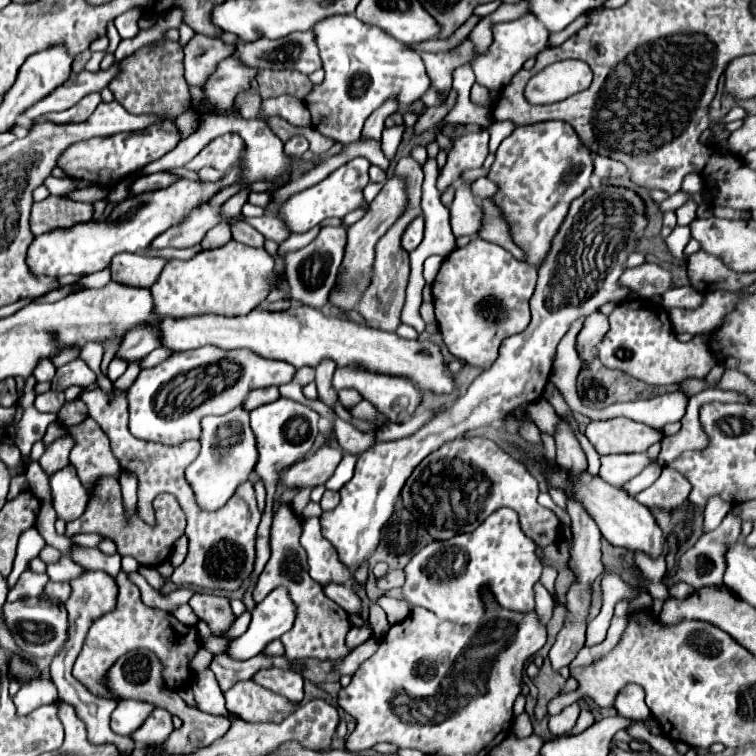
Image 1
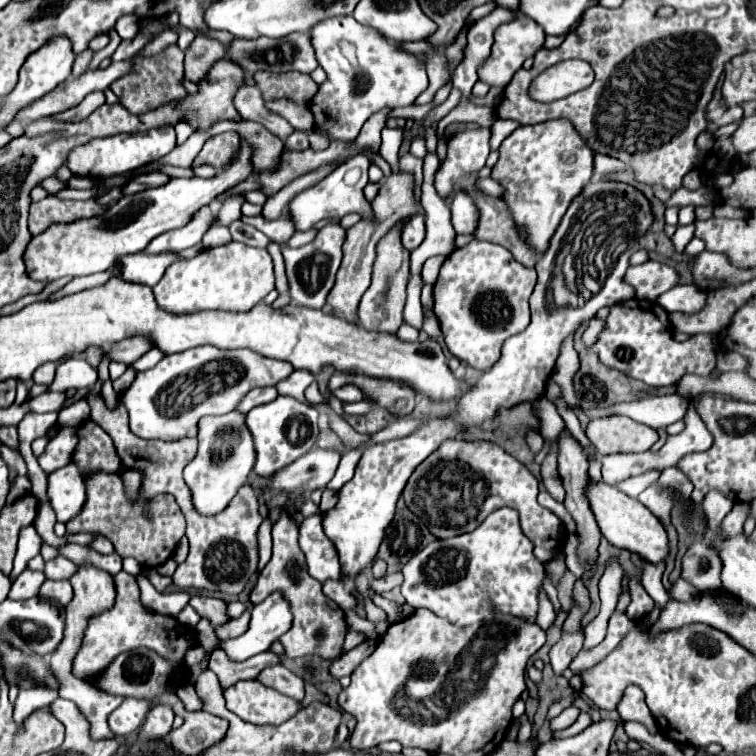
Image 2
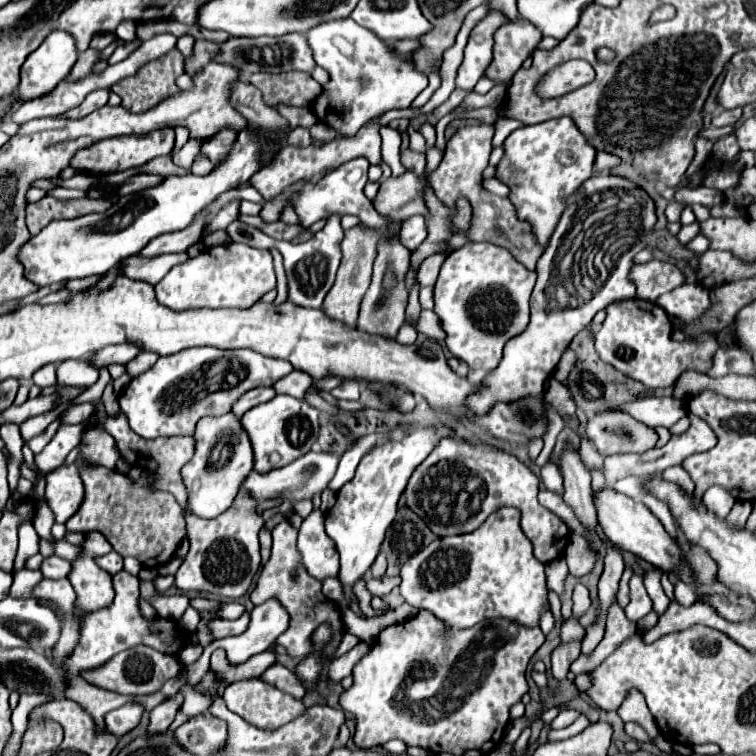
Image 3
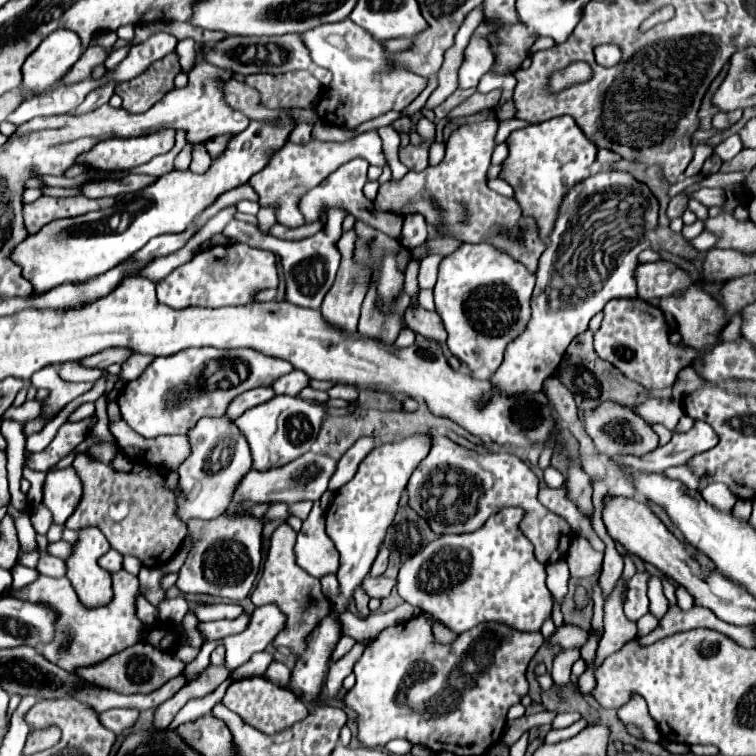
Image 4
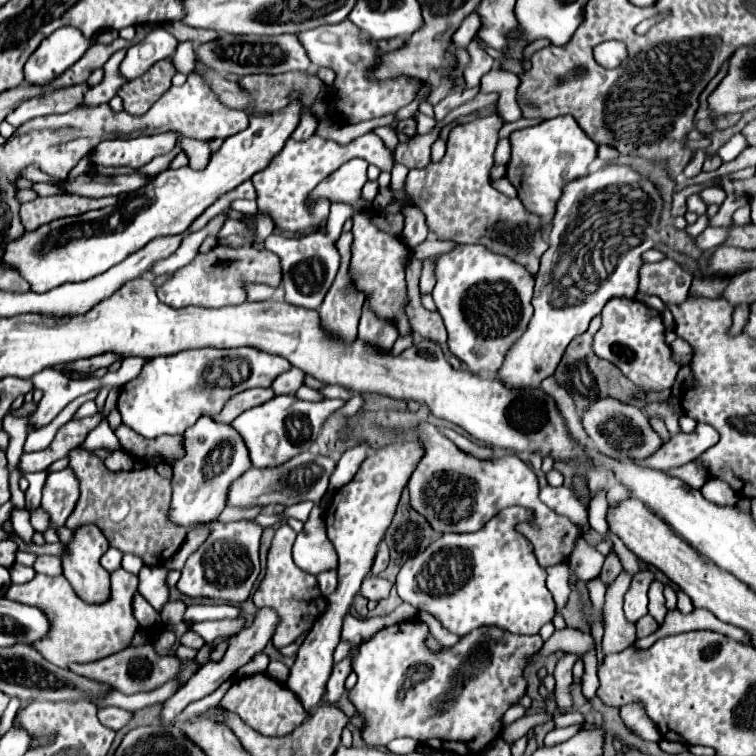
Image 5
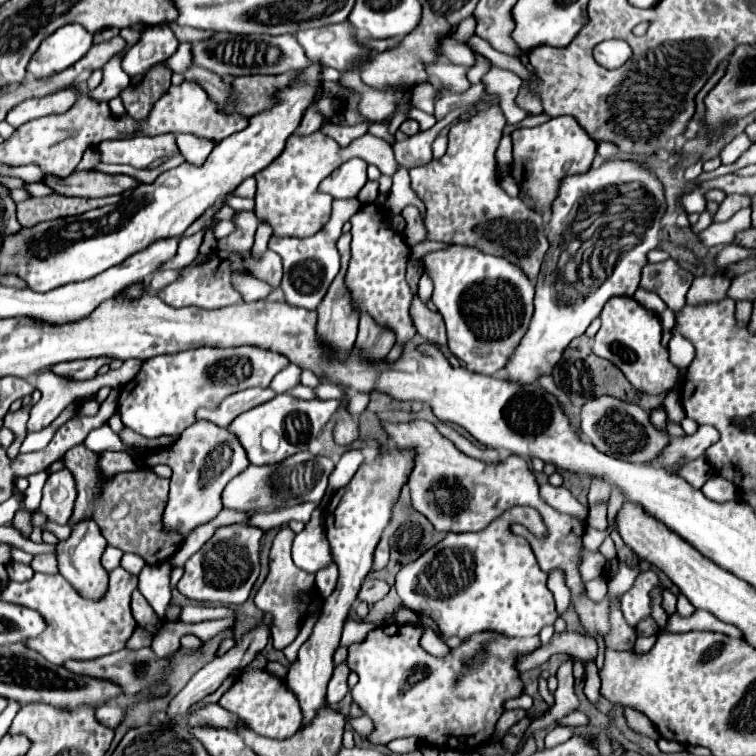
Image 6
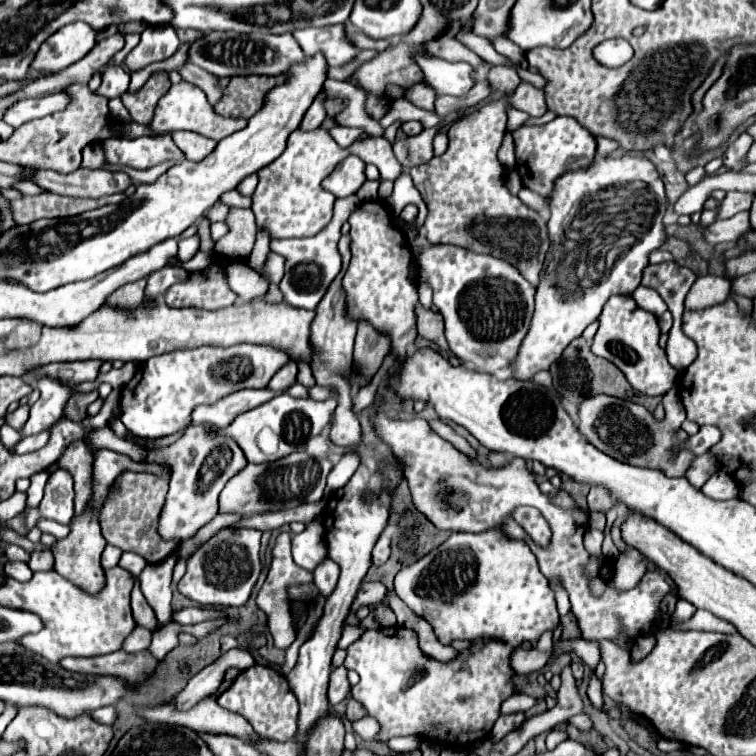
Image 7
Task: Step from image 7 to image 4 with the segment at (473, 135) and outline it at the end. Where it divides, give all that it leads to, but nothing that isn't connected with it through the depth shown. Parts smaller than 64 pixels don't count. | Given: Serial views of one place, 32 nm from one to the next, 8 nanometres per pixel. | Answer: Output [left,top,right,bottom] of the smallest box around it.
[374,120,546,272]

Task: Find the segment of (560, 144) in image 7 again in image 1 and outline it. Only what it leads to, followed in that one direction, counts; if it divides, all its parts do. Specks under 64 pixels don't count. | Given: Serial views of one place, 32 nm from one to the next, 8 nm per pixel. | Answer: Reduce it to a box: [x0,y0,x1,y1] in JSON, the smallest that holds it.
[488,120,592,268]

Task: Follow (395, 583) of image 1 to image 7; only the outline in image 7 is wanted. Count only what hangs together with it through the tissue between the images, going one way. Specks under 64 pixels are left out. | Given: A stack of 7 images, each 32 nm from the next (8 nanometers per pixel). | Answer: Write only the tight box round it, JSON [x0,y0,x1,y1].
[352,582,388,610]

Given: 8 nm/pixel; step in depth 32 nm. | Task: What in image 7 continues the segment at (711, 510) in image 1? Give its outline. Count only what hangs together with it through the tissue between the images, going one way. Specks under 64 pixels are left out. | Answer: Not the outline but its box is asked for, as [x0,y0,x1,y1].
[702,470,738,500]

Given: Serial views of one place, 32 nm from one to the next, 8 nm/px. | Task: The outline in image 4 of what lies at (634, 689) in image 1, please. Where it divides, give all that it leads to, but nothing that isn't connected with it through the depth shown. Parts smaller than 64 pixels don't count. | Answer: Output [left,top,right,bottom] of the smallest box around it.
[618,694,660,742]

